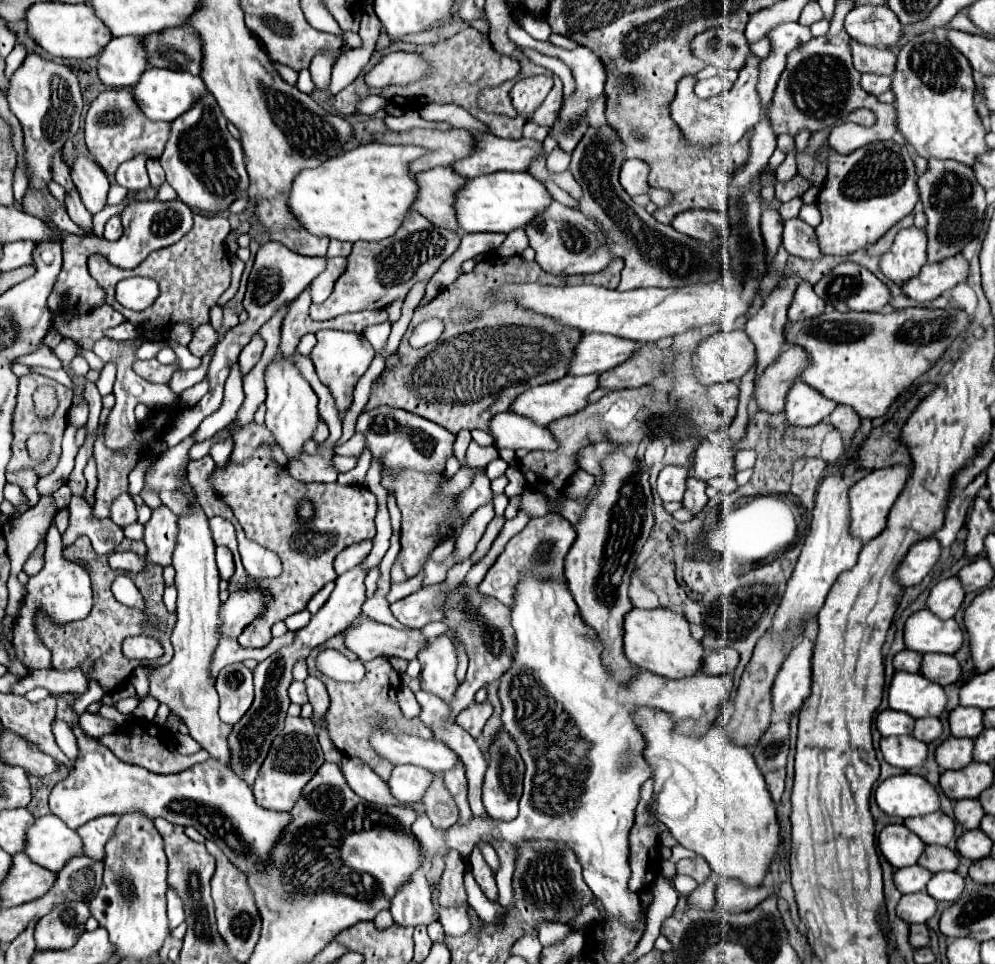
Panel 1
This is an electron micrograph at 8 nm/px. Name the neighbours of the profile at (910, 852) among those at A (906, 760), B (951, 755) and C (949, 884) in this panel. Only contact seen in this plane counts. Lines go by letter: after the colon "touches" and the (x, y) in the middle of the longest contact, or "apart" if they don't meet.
A: apart
B: apart
C: apart

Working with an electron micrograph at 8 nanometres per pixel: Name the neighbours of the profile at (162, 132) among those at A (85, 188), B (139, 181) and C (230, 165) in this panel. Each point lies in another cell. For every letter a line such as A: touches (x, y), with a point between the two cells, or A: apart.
A: touches (97, 162)
B: touches (131, 159)
C: touches (166, 140)

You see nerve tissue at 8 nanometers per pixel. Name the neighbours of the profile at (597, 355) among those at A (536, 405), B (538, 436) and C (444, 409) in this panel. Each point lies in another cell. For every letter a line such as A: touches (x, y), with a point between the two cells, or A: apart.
A: touches (582, 375)
B: apart
C: touches (572, 354)

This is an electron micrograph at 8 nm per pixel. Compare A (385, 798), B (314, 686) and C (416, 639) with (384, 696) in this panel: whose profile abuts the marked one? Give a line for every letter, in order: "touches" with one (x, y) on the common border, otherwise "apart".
A: touches (367, 764)
B: touches (326, 691)
C: touches (373, 659)

